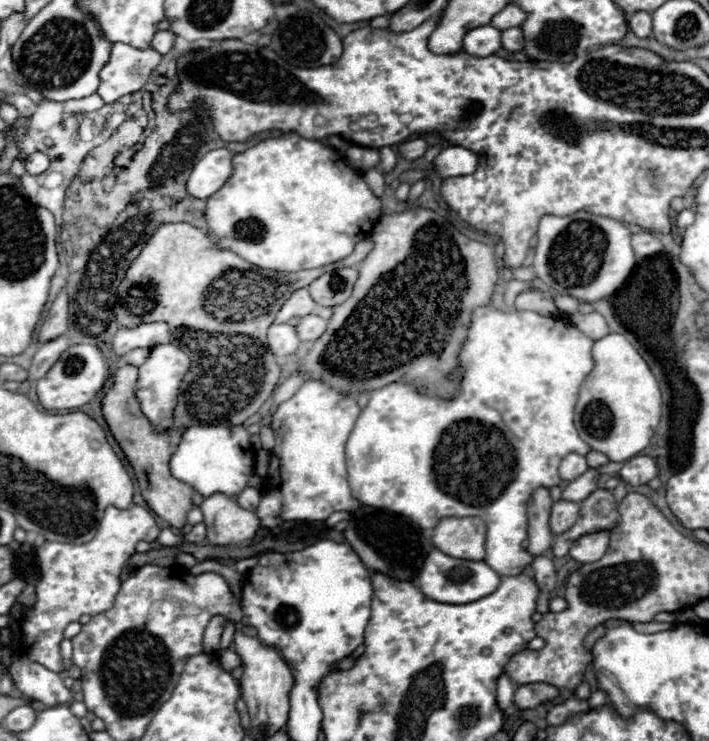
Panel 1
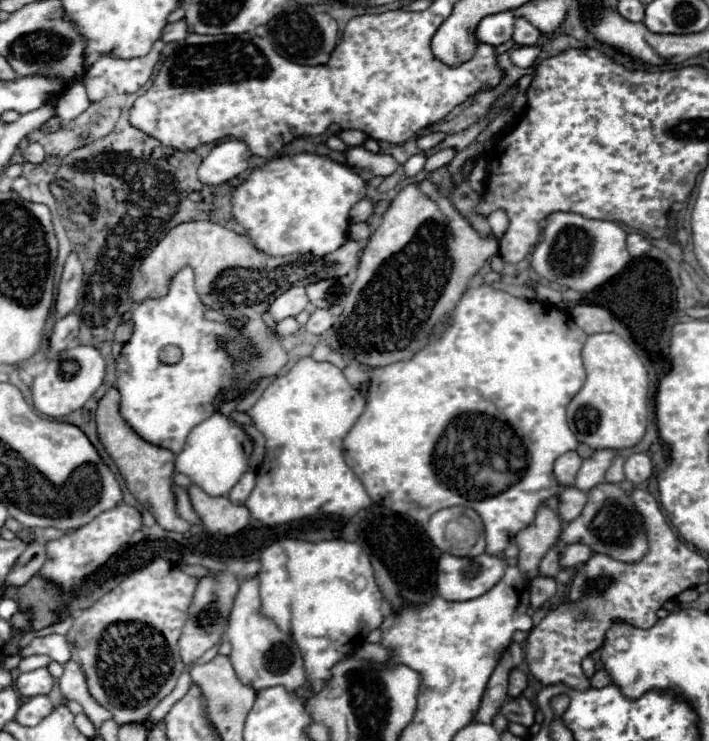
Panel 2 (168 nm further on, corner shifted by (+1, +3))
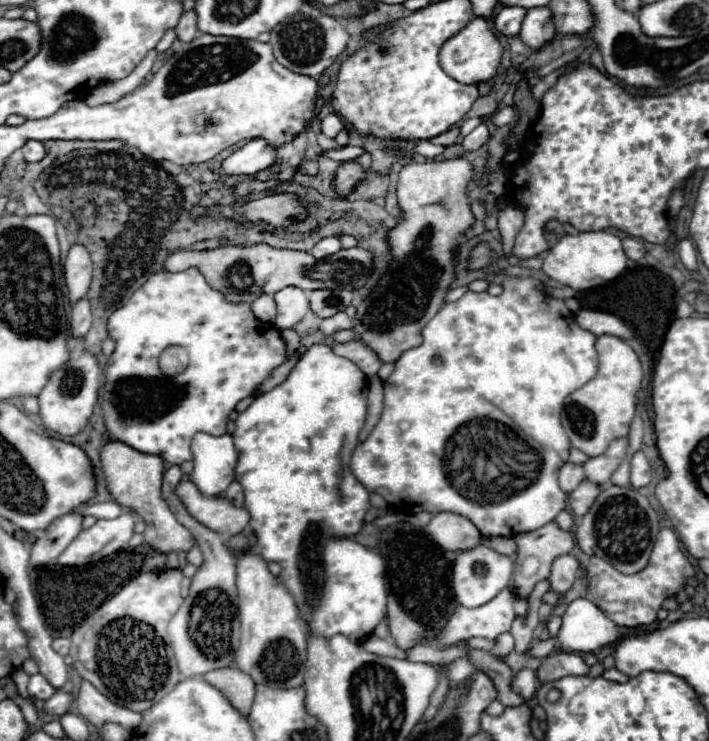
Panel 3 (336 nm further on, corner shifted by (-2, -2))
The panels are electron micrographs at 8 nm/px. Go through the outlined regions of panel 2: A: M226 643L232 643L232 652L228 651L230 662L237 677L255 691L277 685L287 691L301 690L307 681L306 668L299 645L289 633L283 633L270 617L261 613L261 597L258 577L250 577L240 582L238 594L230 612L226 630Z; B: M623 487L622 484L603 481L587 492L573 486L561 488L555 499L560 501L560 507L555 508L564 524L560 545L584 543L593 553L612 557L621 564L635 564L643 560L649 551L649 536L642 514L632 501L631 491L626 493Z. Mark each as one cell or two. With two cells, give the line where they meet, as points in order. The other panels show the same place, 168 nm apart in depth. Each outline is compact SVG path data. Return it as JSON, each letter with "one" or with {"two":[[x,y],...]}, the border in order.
{"A":"one","B":{"two":[[587,492],[587,500],[583,509],[576,518],[564,525]]}}

